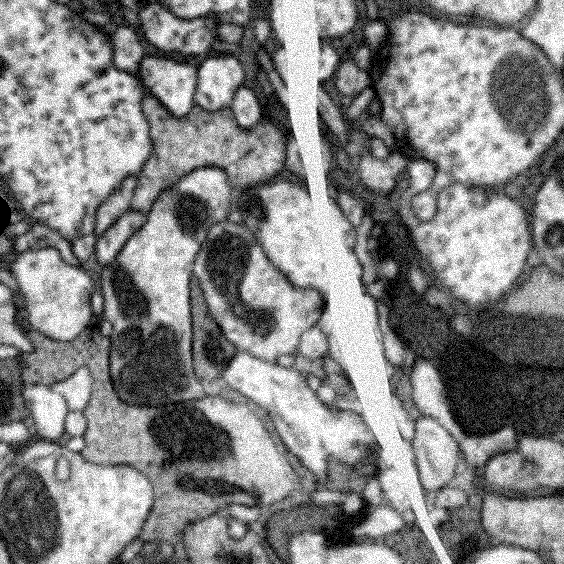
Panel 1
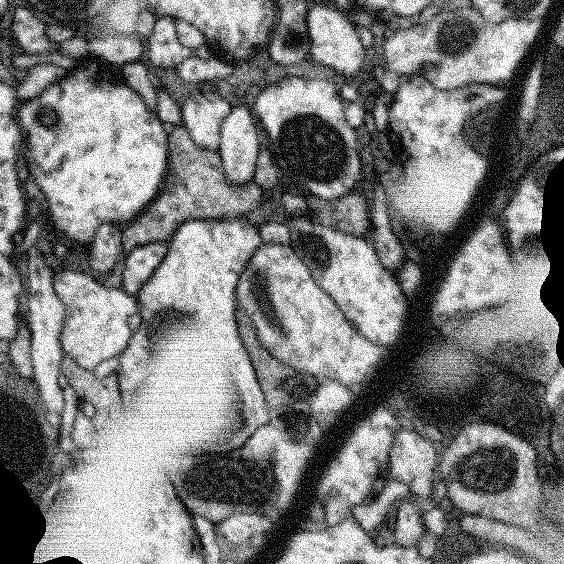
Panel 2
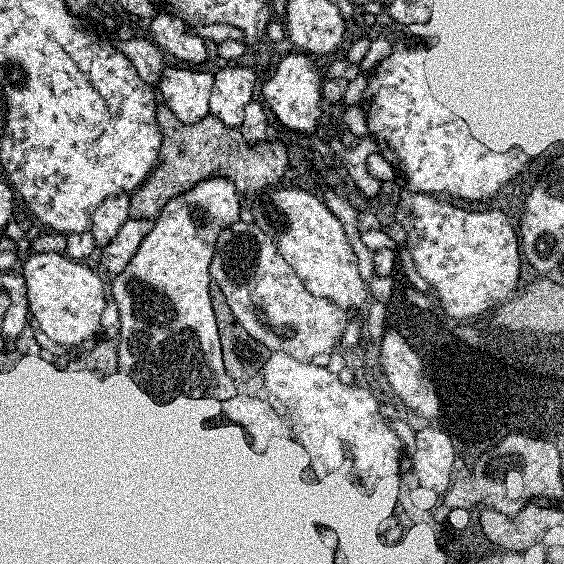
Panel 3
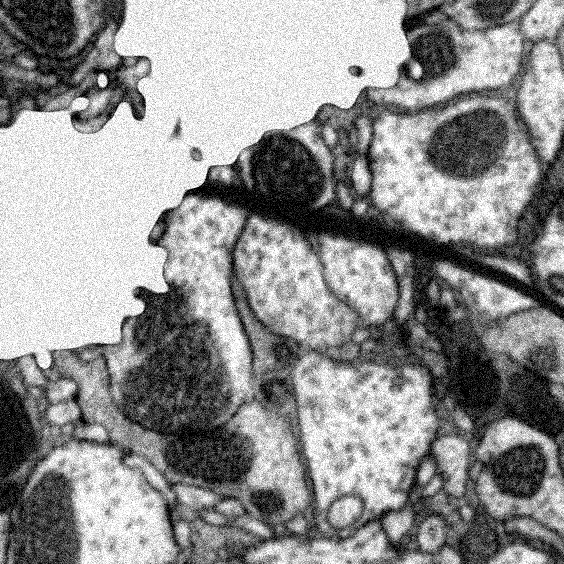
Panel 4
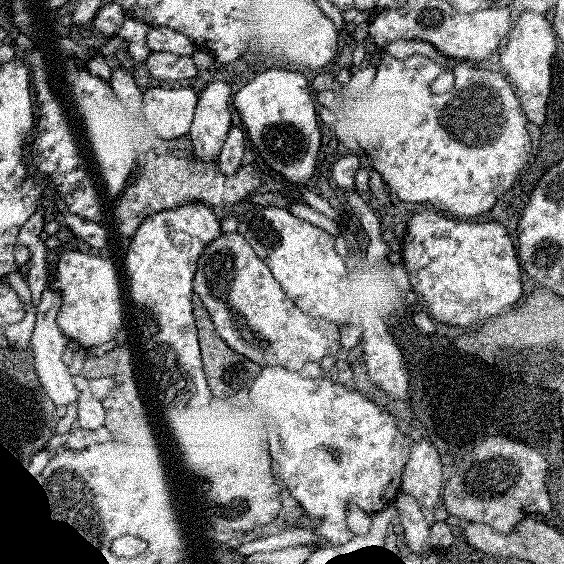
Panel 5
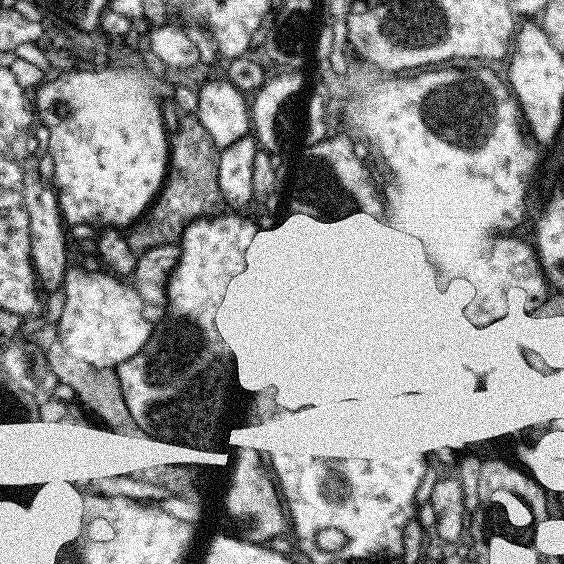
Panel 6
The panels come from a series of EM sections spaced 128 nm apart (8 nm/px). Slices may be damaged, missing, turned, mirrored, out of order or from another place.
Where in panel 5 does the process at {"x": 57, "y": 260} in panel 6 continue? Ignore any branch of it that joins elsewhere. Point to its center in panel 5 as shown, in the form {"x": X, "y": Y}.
{"x": 47, "y": 340}

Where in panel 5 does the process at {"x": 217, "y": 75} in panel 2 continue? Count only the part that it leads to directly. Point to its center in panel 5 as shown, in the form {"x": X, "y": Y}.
{"x": 164, "y": 66}

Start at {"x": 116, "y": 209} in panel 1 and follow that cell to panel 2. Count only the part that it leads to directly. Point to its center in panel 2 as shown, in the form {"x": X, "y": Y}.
{"x": 105, "y": 253}

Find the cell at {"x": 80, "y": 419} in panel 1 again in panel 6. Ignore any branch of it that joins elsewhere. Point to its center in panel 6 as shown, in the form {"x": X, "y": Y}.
{"x": 55, "y": 411}

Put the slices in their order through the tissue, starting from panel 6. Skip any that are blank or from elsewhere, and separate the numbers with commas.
6, 4, 2, 5, 3, 1

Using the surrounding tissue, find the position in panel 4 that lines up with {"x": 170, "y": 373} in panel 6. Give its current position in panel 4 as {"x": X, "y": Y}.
{"x": 148, "y": 353}

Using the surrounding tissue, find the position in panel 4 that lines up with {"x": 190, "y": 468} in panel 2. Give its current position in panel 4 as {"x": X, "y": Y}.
{"x": 171, "y": 441}

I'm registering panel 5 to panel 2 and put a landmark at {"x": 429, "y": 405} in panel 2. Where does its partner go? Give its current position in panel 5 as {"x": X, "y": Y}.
{"x": 446, "y": 425}

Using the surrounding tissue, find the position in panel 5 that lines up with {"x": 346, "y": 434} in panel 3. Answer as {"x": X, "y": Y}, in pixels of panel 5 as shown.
{"x": 332, "y": 439}

